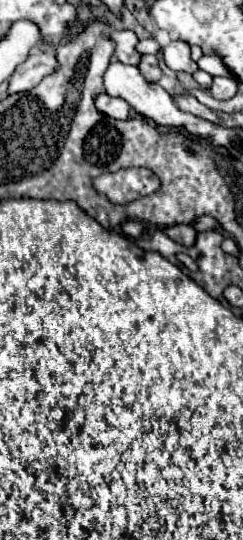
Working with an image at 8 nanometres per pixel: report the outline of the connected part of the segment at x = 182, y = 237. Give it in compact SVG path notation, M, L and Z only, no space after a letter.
M183 224L165 228L165 234L167 234L171 240L175 240L177 244L183 244L183 246L187 246L187 248L193 246L193 242L197 240L197 230L195 230L193 226L183 226Z

